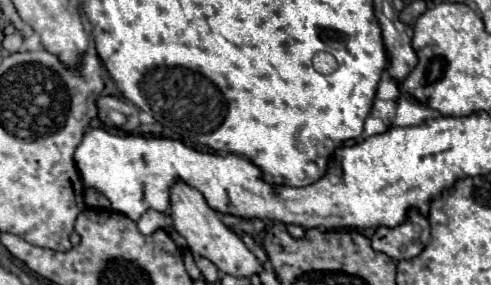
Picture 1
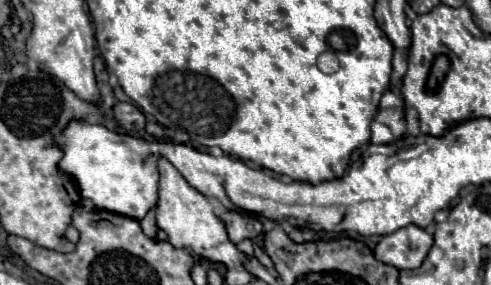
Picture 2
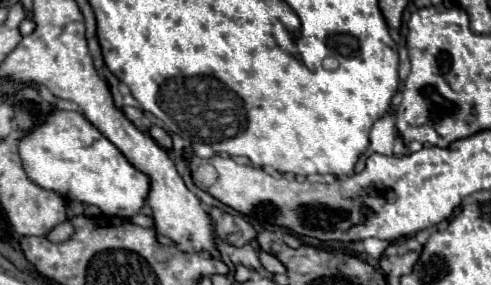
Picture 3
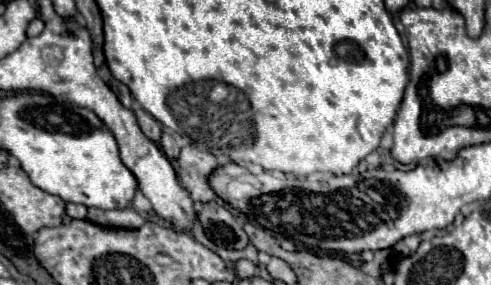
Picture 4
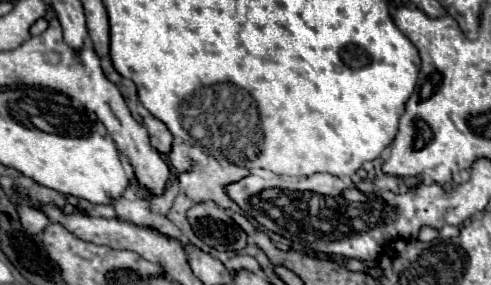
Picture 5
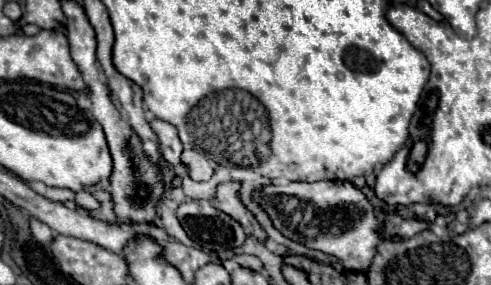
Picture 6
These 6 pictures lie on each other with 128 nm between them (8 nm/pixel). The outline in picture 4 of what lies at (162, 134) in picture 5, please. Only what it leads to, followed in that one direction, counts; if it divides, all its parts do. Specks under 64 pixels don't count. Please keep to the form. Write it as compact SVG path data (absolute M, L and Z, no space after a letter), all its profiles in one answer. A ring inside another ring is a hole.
M136 108L134 114L136 114L136 118L138 118L138 124L140 124L142 132L144 132L152 142L158 142L160 136L162 136L162 126L160 126L160 122L154 120L154 118L152 118L146 110L142 110L142 108Z

